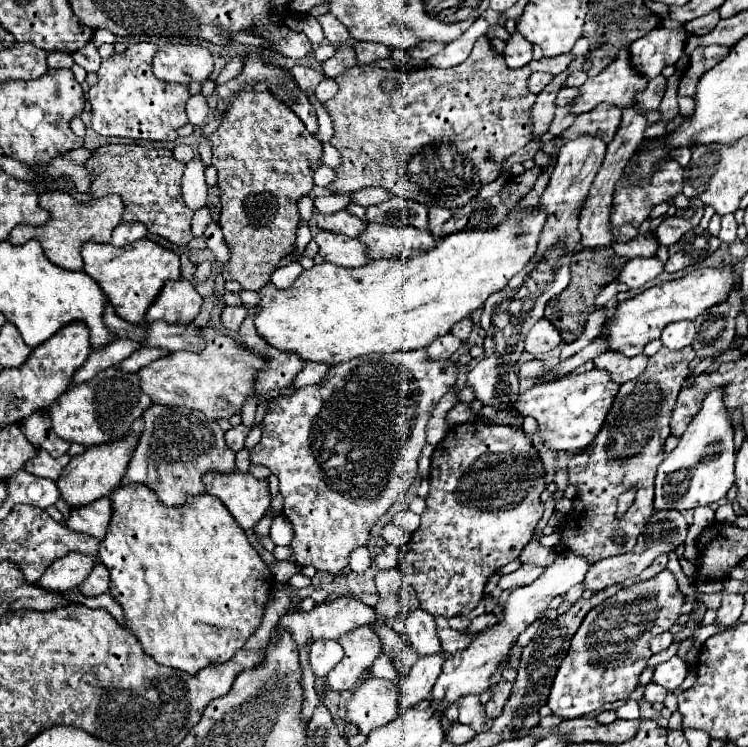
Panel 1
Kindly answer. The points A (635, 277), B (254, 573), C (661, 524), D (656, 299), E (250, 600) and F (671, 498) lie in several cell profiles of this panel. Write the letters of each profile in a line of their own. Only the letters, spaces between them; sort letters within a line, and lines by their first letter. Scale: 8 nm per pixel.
A
B E
C
D
F

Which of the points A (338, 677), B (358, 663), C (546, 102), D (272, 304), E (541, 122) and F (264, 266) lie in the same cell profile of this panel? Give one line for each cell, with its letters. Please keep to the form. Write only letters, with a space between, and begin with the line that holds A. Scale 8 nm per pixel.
A B
C E
D
F

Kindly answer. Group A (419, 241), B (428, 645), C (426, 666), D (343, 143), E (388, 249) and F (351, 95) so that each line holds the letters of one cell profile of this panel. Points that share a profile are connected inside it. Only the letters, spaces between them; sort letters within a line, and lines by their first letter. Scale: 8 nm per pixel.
A E
B
C
D F

